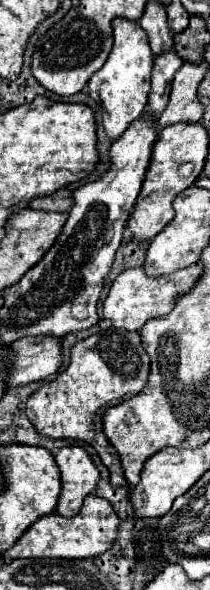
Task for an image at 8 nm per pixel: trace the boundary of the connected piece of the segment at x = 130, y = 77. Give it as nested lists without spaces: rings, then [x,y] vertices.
[[[116,17],[112,21],[114,27],[114,45],[112,51],[100,71],[92,75],[88,81],[88,89],[92,99],[100,105],[102,109],[102,121],[106,135],[112,139],[118,139],[132,121],[144,113],[146,103],[148,103],[148,93],[150,93],[150,71],[154,63],[154,53],[148,45],[148,37],[144,29],[128,19]]]

